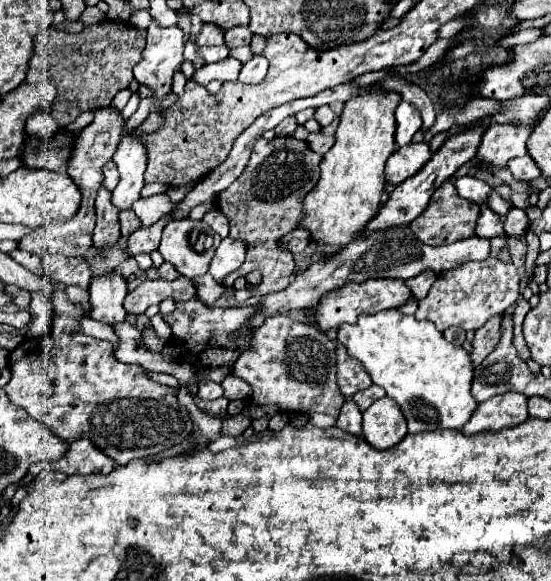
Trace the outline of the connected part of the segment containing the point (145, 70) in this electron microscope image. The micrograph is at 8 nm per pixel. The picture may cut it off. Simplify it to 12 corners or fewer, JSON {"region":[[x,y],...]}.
{"region":[[148,25],[134,79],[162,101],[184,63],[184,33]]}

